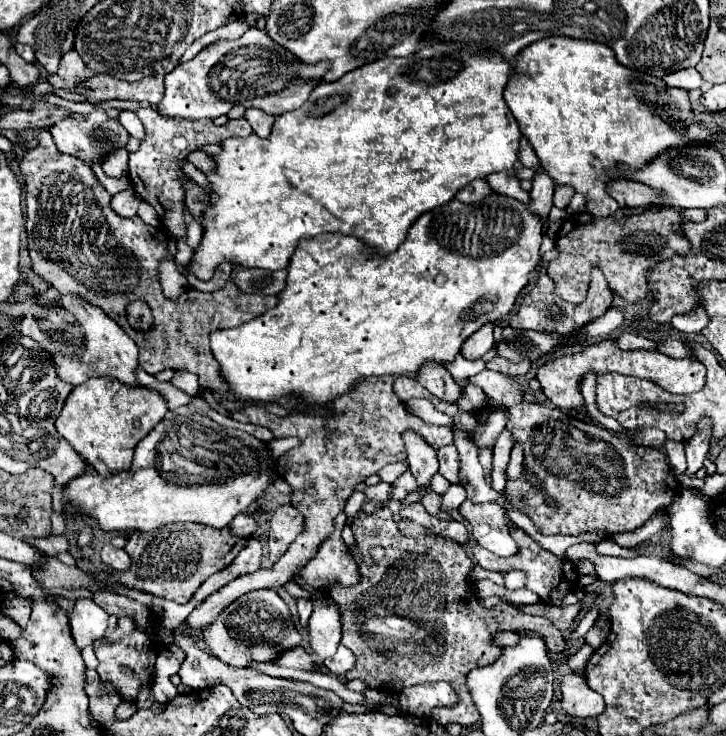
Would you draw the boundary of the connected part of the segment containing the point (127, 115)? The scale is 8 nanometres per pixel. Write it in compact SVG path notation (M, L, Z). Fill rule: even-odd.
M124 110L122 114L120 114L120 124L130 132L130 136L132 138L138 138L138 140L144 140L144 126L142 126L142 122L140 122L140 118L134 114L134 112L130 112L130 110Z

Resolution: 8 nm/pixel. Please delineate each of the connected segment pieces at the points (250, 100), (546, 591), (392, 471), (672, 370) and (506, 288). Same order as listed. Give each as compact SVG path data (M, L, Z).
M250 28L236 40L218 40L214 44L208 44L202 52L198 52L190 62L180 64L164 78L165 94L158 112L164 117L186 118L186 120L202 120L228 114L232 106L242 104L246 108L260 108L272 116L280 116L288 110L300 108L300 104L310 96L316 82L322 80L322 74L326 72L326 64L302 64L298 58L294 58L288 50L284 50L280 44L276 44L264 30Z
M510 524L510 528L512 528L512 538L516 540L520 552L518 552L516 556L512 556L512 558L500 558L500 556L494 556L492 552L486 552L482 546L474 544L472 556L474 556L476 564L480 564L484 570L522 570L522 572L526 572L526 576L528 576L528 584L526 584L528 590L532 590L534 594L538 594L546 604L560 606L562 596L564 596L568 590L572 590L572 588L574 588L574 582L578 580L578 576L576 576L576 572L574 572L574 564L568 562L568 560L564 560L564 558L554 556L552 552L548 552L548 550L544 550L544 548L540 548L522 528L518 528L518 526L514 526L514 524Z
M406 462L388 464L388 466L384 466L384 468L378 472L378 476L380 476L380 480L382 480L382 482L394 484L394 482L396 482L396 478L398 478L398 476L407 469L408 465Z
M606 338L600 340L596 344L590 344L586 348L582 348L576 354L568 354L568 356L558 356L548 360L546 364L542 364L536 372L536 378L542 386L542 392L546 394L546 398L558 406L558 408L566 408L566 410L580 410L584 406L584 396L580 392L580 382L586 376L586 372L592 372L594 376L604 376L610 372L618 372L618 374L626 374L626 376L636 376L636 378L646 378L650 382L658 382L660 388L672 392L672 394L692 394L698 392L704 382L706 382L706 366L702 362L696 360L676 360L670 358L662 352L648 352L648 350L620 350L616 340Z
M492 192L488 198L474 202L474 204L462 204L458 200L452 200L440 208L434 208L426 214L422 214L410 228L408 238L404 244L400 244L394 252L386 256L374 256L368 247L354 236L346 234L320 234L312 240L306 240L296 248L296 252L290 258L288 264L288 284L284 292L278 296L280 302L276 308L264 312L260 318L250 320L248 324L242 324L238 328L230 330L218 330L210 334L210 348L214 352L214 358L220 362L222 374L226 382L230 384L230 392L240 398L240 400L278 400L284 394L296 394L308 404L328 404L336 396L346 394L350 386L360 378L360 376L380 376L380 374L392 374L392 376L402 376L402 374L416 374L416 370L422 366L426 360L436 360L436 362L452 362L456 354L460 352L462 344L484 324L496 322L504 316L508 316L514 308L514 302L522 288L528 284L530 274L538 270L540 264L540 244L542 244L542 218L534 214L528 204L510 198L506 194L496 194Z

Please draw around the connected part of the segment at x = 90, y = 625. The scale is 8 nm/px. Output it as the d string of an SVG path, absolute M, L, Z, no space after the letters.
M80 598L70 612L70 628L78 648L92 644L106 634L108 614L90 598Z

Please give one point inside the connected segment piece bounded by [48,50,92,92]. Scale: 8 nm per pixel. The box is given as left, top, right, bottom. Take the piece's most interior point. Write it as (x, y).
(72, 71)

